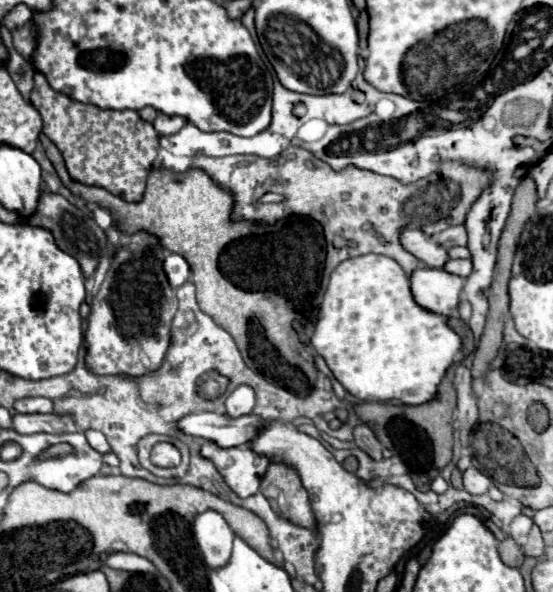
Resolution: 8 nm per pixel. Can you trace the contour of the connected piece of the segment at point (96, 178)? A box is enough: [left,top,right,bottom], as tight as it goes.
[30,76,158,202]

